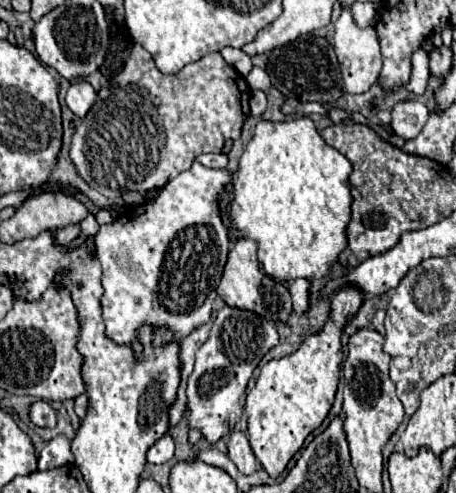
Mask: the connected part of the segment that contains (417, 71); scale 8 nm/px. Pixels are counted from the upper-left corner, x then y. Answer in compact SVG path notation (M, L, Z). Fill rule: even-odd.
M419 49L413 53L413 73L411 73L411 79L409 83L405 85L407 91L415 93L415 95L423 95L425 93L425 87L427 87L427 81L429 81L429 55Z

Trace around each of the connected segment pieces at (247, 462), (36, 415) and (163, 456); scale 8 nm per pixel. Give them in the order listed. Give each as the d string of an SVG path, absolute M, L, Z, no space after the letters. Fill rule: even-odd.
M237 431L229 437L229 459L233 459L233 463L237 465L237 469L243 473L243 475L251 475L257 471L257 459L253 455L253 449L249 445L249 439L245 433Z
M35 401L29 413L31 413L31 421L39 427L53 429L57 425L57 411L47 401Z
M166 433L150 449L147 455L149 463L165 463L174 455L175 444L172 437ZM153 453L153 455L151 455Z

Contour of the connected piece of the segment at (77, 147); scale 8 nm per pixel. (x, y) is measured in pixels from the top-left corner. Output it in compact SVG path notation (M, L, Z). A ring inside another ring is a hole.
M135 43L121 73L99 91L97 101L77 127L71 161L87 185L109 199L127 191L151 191L165 187L169 179L189 169L197 155L219 153L225 139L239 137L247 117L247 83L225 63L221 53L209 53L175 75L163 75L149 51ZM239 87L245 87L245 111Z

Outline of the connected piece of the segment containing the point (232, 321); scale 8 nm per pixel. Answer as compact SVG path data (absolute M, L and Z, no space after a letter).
M225 305L215 317L209 339L195 353L195 369L187 379L187 427L199 429L207 443L217 443L227 435L243 413L245 403L241 403L241 397L253 369L277 343L279 335L271 321Z

